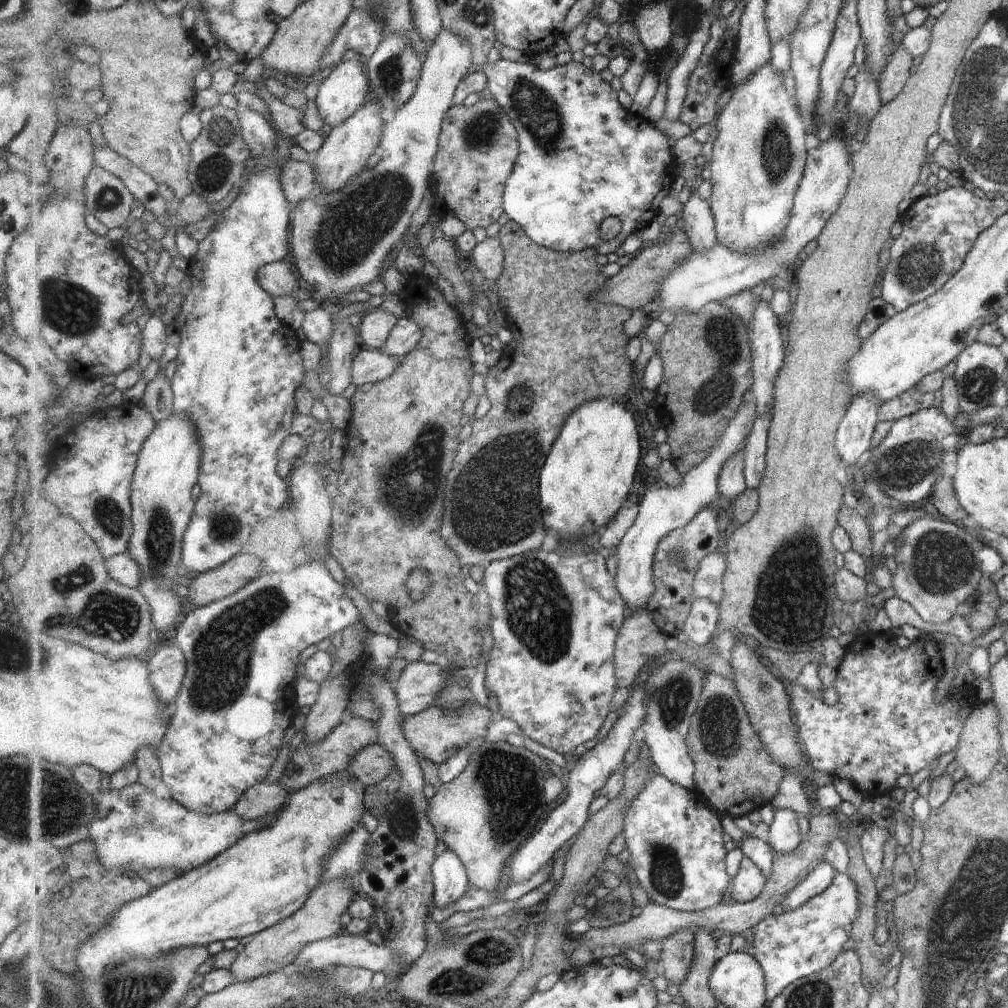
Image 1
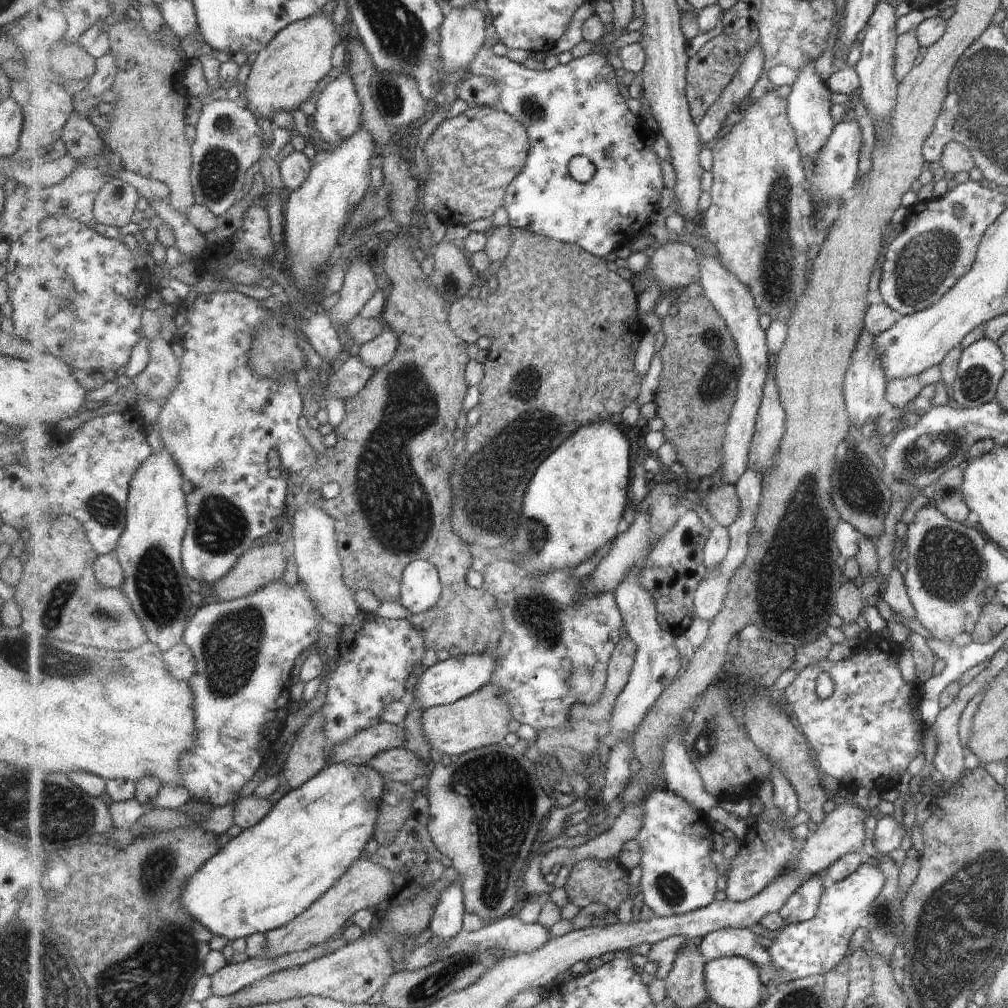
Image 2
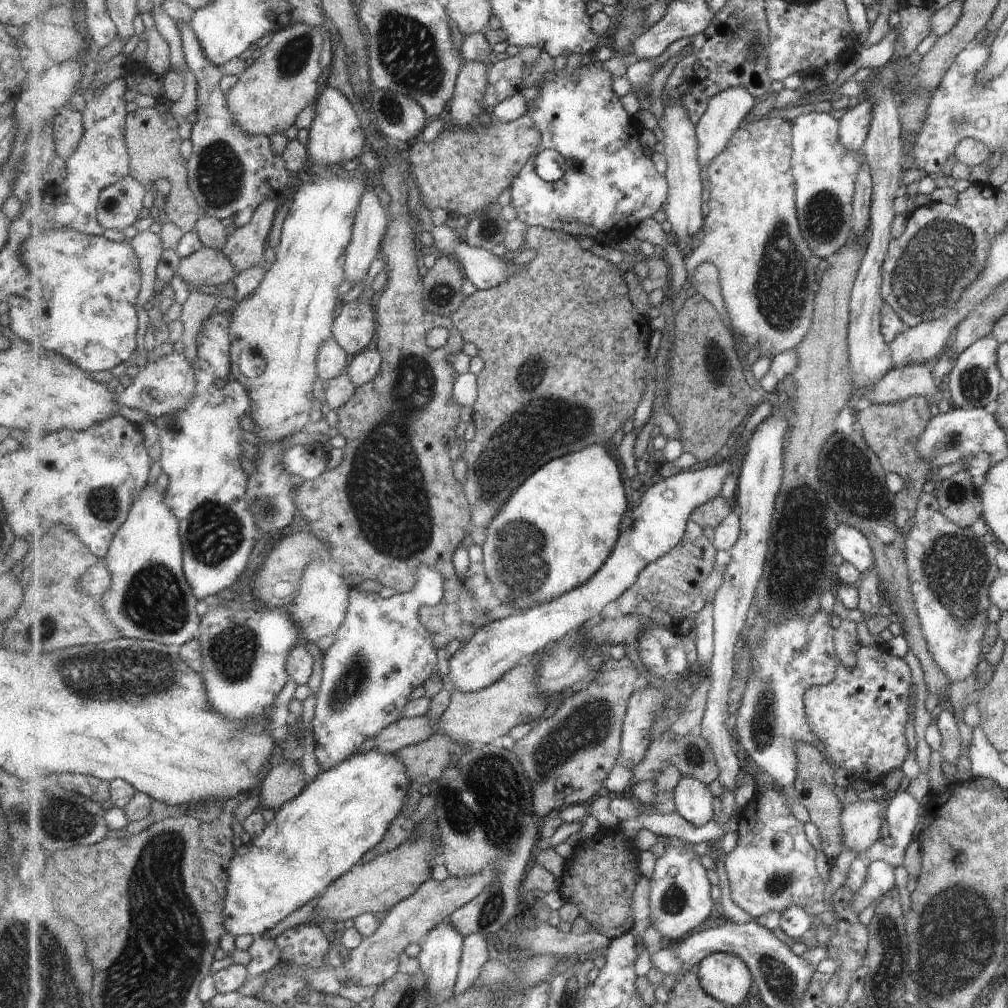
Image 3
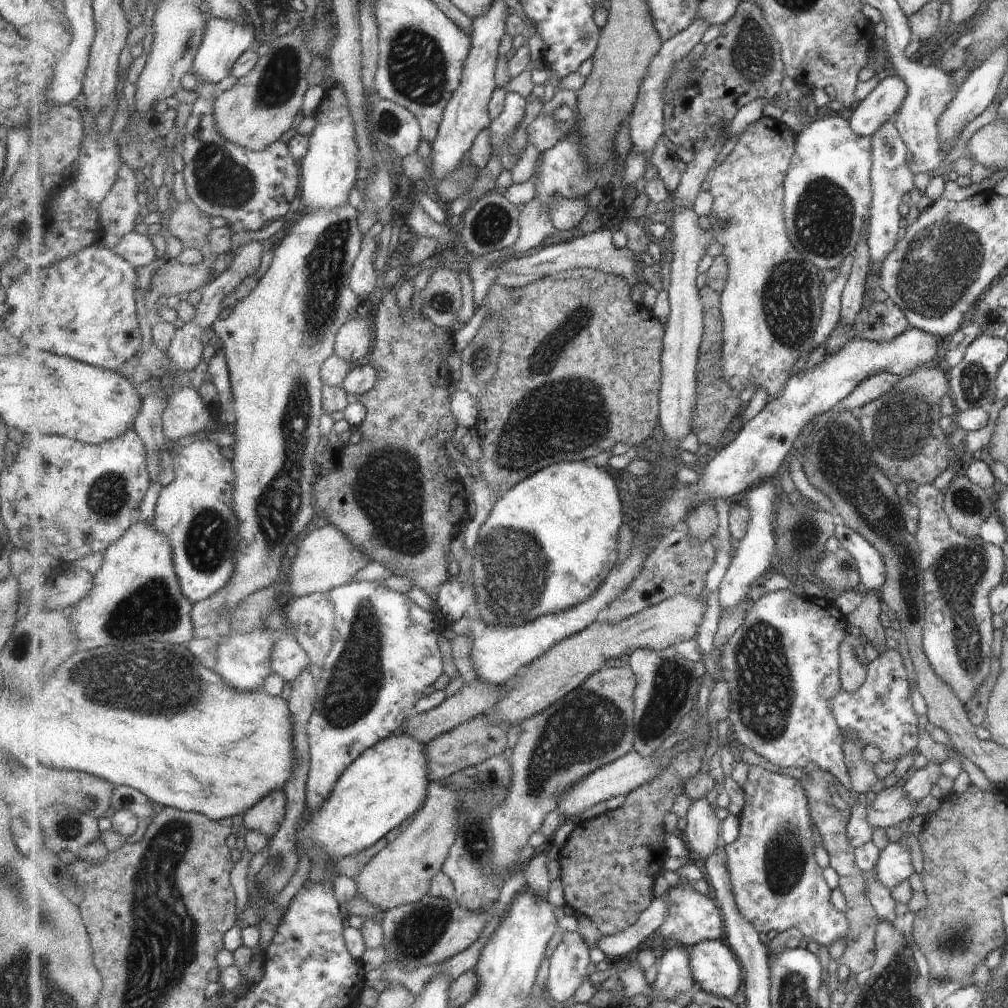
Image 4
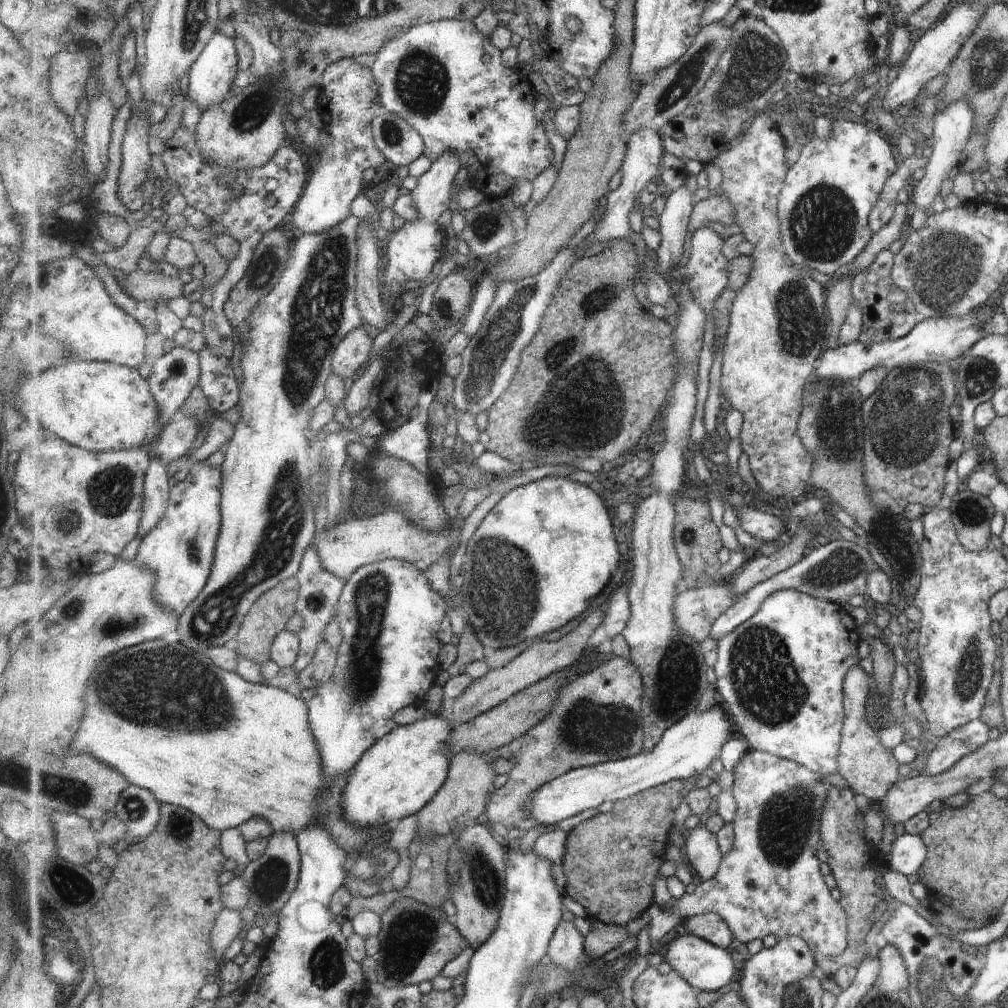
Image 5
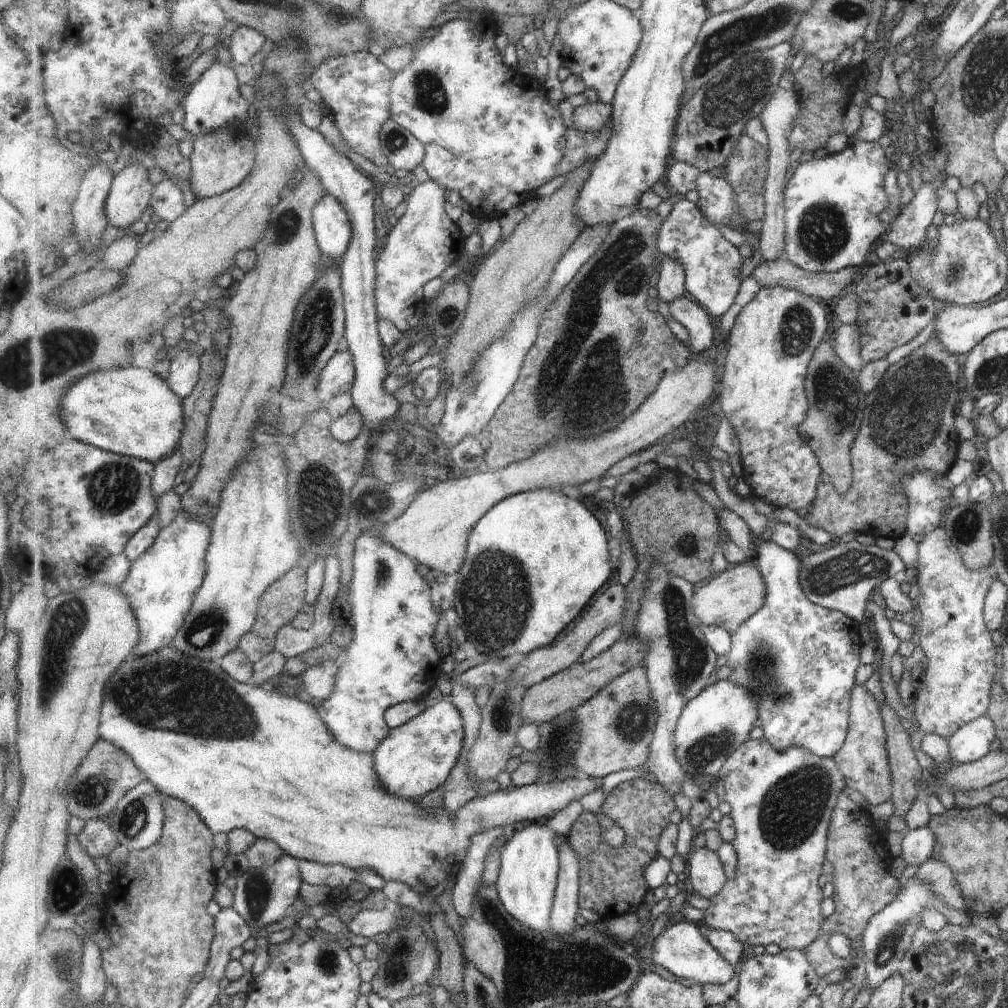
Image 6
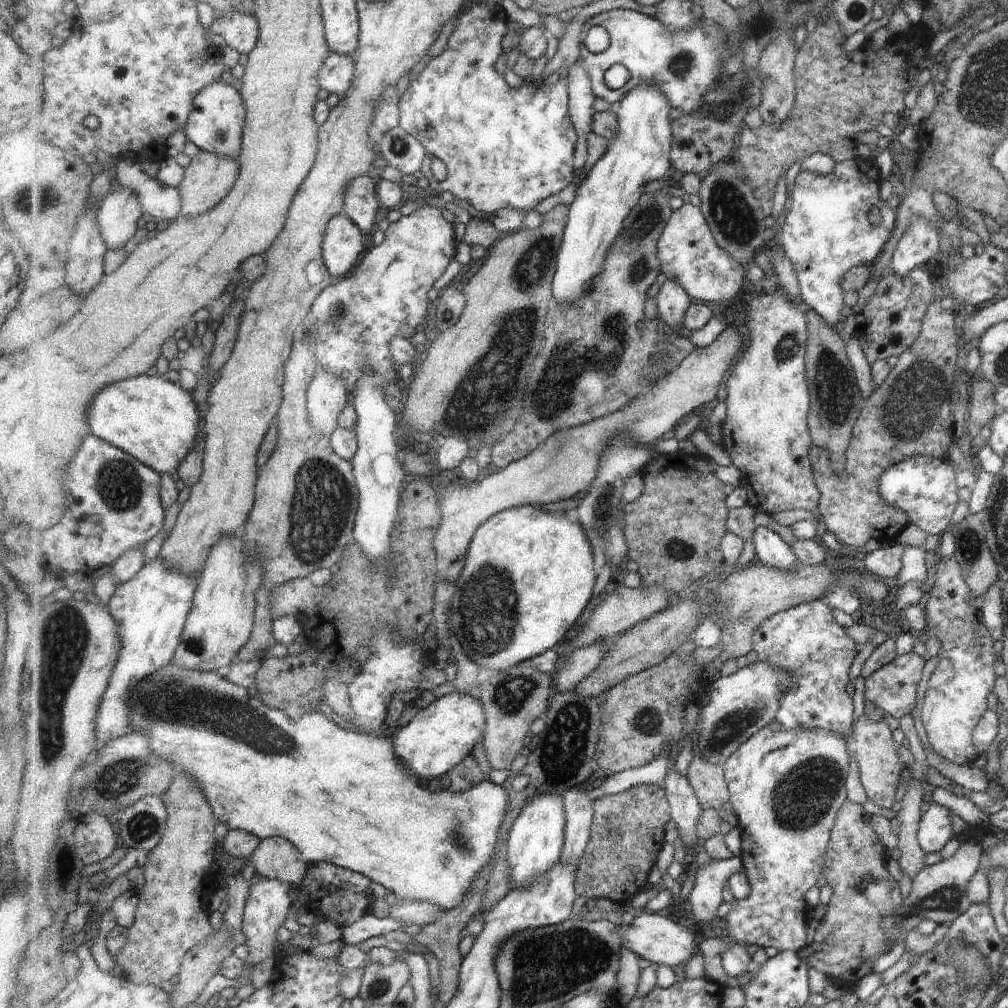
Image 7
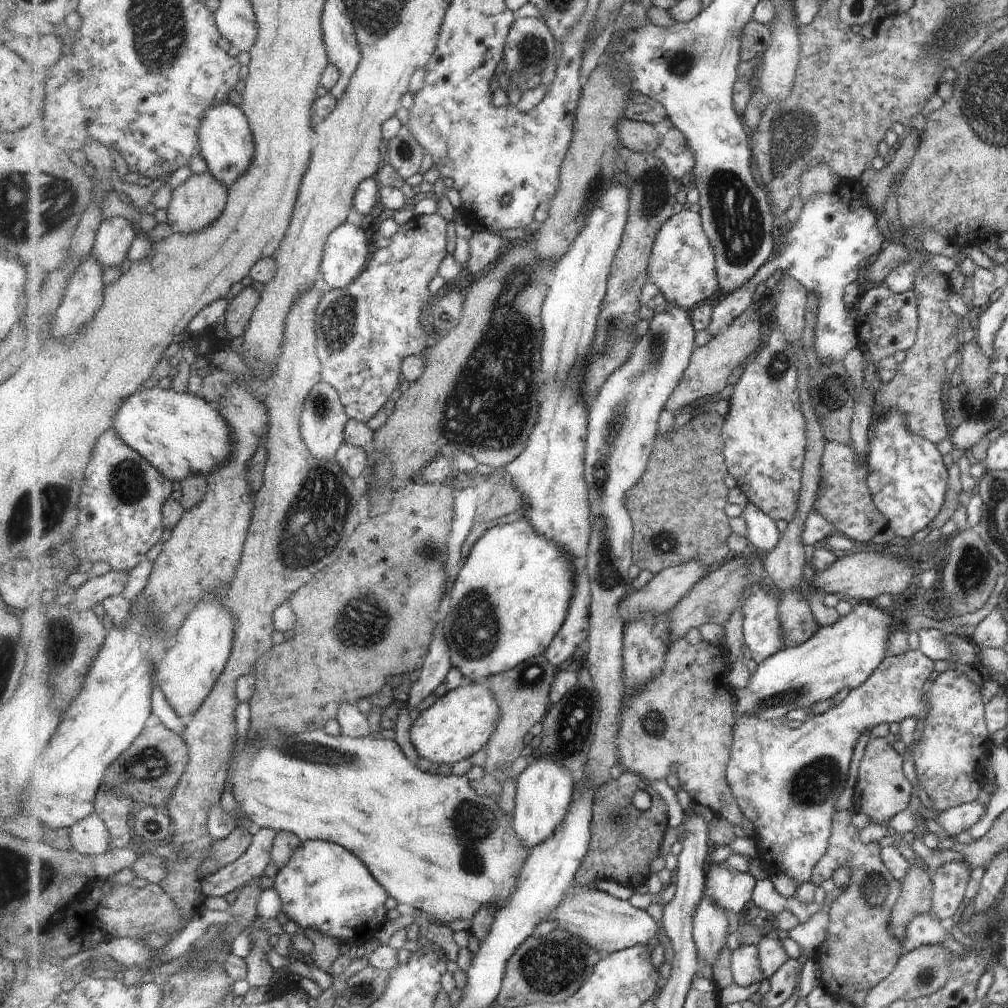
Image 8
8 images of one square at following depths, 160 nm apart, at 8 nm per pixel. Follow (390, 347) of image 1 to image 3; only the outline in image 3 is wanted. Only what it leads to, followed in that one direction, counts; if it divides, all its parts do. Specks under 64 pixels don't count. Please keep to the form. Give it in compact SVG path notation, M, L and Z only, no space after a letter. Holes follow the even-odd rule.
M373 345L352 357L346 372L354 385L362 387L377 378L382 362L380 351Z

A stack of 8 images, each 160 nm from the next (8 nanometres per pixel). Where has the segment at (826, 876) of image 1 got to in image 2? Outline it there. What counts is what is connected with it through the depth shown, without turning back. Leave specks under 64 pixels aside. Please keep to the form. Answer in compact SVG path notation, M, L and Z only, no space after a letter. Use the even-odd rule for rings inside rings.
M817 875L803 883L787 900L778 913L785 924L797 924L810 921L818 911L823 888Z

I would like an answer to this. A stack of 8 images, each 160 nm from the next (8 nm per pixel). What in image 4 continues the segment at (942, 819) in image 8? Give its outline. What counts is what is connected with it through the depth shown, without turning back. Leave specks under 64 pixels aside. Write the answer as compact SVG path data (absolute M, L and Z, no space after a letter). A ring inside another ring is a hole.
M895 841L887 843L879 851L873 870L877 873L878 882L891 890L902 880L909 878L913 872L910 862L908 842Z

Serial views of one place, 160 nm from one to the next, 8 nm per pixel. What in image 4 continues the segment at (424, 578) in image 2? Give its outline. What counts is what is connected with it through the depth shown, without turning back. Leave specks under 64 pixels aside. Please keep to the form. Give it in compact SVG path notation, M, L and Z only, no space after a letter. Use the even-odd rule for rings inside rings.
M381 579L353 581L327 592L336 616L339 637L326 658L318 688L315 710L308 724L312 754L306 784L308 812L317 814L324 808L343 773L368 748L400 732L400 726L416 712L416 704L425 697L425 688L435 684L444 672L440 649L440 622L436 610L421 608L406 593L394 591Z

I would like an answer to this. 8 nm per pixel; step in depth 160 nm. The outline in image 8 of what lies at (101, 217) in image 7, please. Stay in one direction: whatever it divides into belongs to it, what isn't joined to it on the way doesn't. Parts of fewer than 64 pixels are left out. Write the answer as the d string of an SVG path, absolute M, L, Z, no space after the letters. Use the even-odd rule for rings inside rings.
M124 217L105 219L99 227L93 249L94 257L103 268L121 267L136 239L137 231Z

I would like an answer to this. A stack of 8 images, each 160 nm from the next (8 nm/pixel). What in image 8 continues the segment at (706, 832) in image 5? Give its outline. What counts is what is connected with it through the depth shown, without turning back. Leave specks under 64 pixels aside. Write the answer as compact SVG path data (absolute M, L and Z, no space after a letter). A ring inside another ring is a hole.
M704 896L694 918L693 931L701 962L711 966L717 964L719 952L727 944L729 924L721 906Z

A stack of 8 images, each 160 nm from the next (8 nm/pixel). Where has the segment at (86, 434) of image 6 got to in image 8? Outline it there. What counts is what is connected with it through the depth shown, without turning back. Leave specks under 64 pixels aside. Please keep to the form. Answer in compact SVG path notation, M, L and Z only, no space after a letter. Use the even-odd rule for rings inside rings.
M160 389L137 391L127 397L113 423L121 438L157 470L177 484L193 475L206 478L232 456L232 428L224 416L200 395Z

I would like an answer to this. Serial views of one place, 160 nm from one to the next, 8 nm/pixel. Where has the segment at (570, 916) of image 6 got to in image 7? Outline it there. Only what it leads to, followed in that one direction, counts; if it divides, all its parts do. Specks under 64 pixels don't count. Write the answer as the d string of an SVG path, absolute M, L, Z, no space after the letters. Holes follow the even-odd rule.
M584 783L563 792L568 825L561 861L577 863L578 870L582 870L579 862L586 851L594 819L594 804L597 799L591 796L592 789Z

